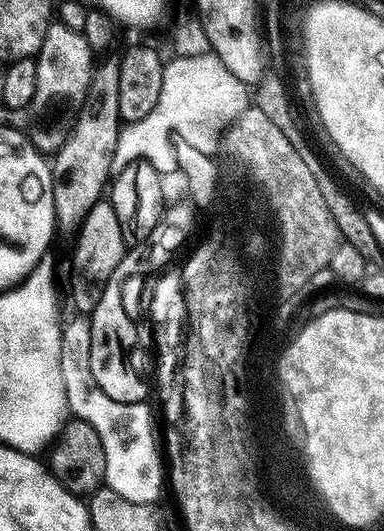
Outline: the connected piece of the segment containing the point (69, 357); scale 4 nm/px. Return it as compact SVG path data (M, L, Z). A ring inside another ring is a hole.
M78 314L75 317L75 320L65 323L62 330L62 341L60 342L60 375L64 377L64 394L67 398L69 411L77 419L88 422L88 426L92 426L92 430L100 436L100 446L104 446L104 462L106 463L105 487L112 489L116 494L120 494L120 498L128 498L128 502L155 503L159 499L157 496L162 492L162 480L164 484L164 460L161 455L158 457L158 450L160 454L159 445L158 448L154 445L154 420L150 417L149 403L129 404L128 402L116 402L114 399L108 398L108 394L104 394L104 390L100 390L100 386L96 386L96 378L92 378L92 366L90 365L90 355L92 354L92 330L90 329L90 322L85 315Z

